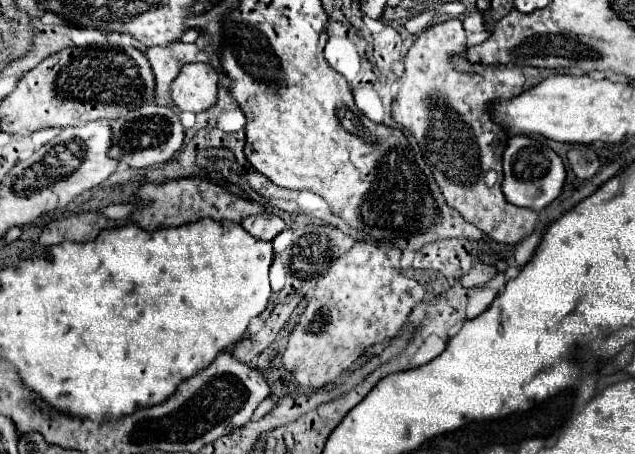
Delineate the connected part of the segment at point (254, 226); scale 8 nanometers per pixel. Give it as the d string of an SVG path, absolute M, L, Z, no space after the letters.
M267 215L267 217L247 217L243 221L243 229L249 231L251 235L263 239L263 241L271 241L275 239L283 229L285 229L285 221L277 215Z

